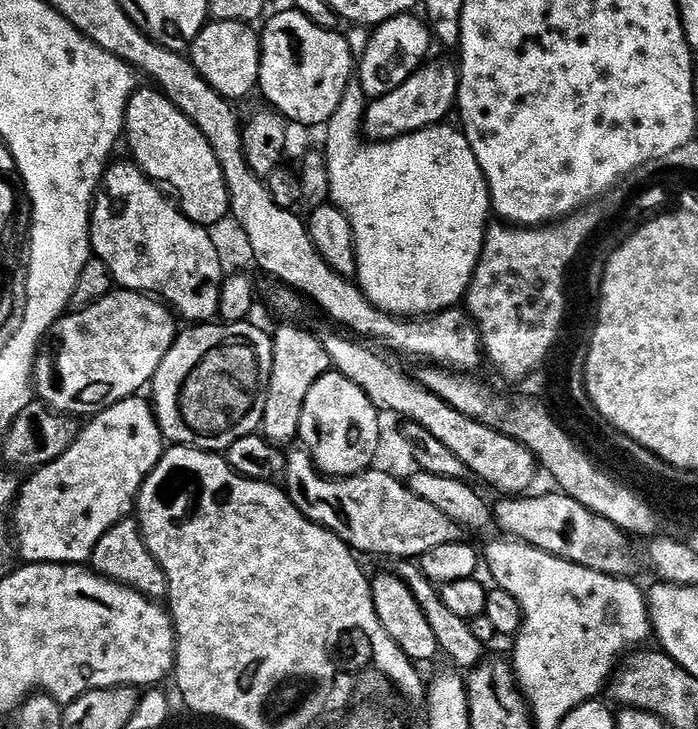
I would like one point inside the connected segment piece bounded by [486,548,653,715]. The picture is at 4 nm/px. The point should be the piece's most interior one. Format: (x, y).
(570, 637)

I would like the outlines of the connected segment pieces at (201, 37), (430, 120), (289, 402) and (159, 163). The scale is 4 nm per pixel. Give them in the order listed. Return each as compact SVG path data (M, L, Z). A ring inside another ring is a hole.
M212 20L192 39L190 63L198 75L212 87L218 95L236 102L239 96L255 89L259 79L260 42L257 33L247 24Z
M434 60L417 68L414 75L402 82L402 86L398 86L390 94L375 97L365 107L362 132L369 141L393 140L411 132L418 132L421 128L439 125L443 121L440 119L448 111L453 111L456 103L457 65Z
M280 328L270 336L272 342L272 363L266 372L266 391L262 397L264 413L260 419L262 435L269 444L281 446L295 441L300 435L302 406L310 386L318 382L332 368L323 343L315 340L308 332L299 332L296 328Z
M143 88L129 97L122 123L123 139L128 139L128 148L141 168L137 169L157 185L169 184L176 191L178 207L187 220L201 226L213 226L223 216L227 217L230 209L224 173L212 145L163 92Z

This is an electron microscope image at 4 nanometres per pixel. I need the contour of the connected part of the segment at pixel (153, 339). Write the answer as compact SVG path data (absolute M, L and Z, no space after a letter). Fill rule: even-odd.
M127 290L109 291L73 316L61 316L35 353L30 373L35 395L37 392L52 412L68 418L91 418L119 400L137 395L139 388L151 385L152 375L176 340L175 322L159 299Z

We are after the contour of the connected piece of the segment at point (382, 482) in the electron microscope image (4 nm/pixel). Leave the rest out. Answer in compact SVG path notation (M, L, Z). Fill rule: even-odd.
M297 449L286 458L284 480L282 479L284 492L290 498L290 502L294 504L295 509L304 517L316 525L330 530L336 537L346 542L355 553L416 560L428 550L461 539L461 525L456 524L446 514L442 514L440 510L435 509L430 502L418 498L401 479L374 469L365 469L354 476L327 478L319 472L319 469L311 460L311 453L307 449Z

